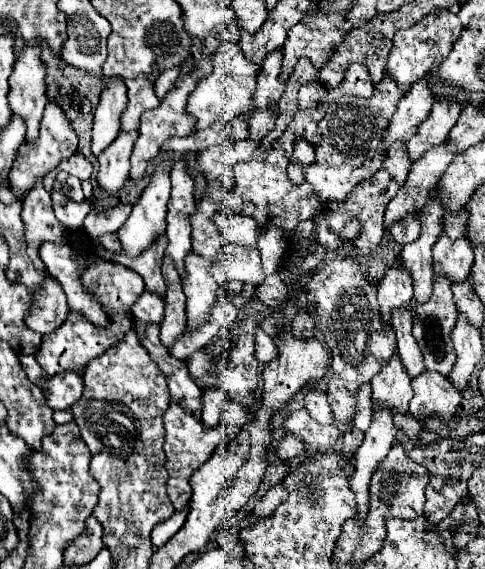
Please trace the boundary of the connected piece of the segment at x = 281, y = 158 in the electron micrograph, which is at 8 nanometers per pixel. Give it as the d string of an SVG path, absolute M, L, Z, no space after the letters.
M258 148L252 154L252 160L238 162L234 166L234 178L236 178L234 190L230 190L230 192L216 190L216 192L208 194L206 198L200 200L194 216L190 218L194 252L200 256L206 256L210 260L214 260L218 256L218 252L222 250L222 244L224 244L224 236L218 232L216 224L212 222L212 216L224 208L232 208L234 212L252 216L262 226L266 226L270 220L286 220L282 226L286 232L294 230L300 220L320 216L324 204L318 200L318 196L314 196L314 188L310 188L310 184L306 184L306 182L300 186L290 184L290 180L286 176L286 166L288 166L288 158L284 156L282 150L274 150L274 148L270 152L264 152L262 148Z

